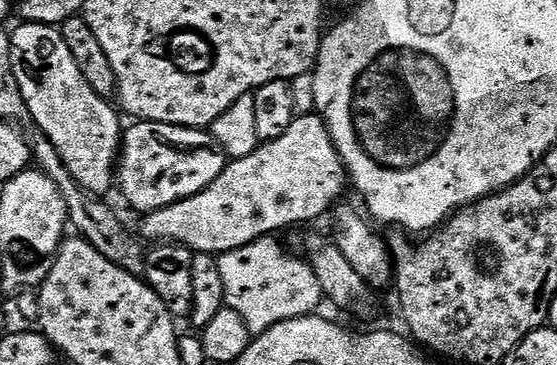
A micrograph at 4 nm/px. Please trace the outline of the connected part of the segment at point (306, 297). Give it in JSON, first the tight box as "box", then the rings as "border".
{"box":[218,235,325,334],"border":[[[274,235],[262,236],[249,242],[249,246],[229,250],[218,257],[226,307],[241,314],[253,334],[269,330],[277,322],[318,313],[319,303],[325,300],[308,261],[298,260],[275,240],[278,239]]]}

